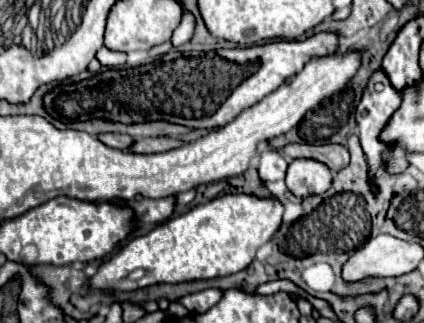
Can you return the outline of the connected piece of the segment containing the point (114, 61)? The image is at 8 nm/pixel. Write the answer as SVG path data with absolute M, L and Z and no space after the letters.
M102 47L102 49L96 53L96 57L100 59L100 63L102 63L104 67L122 65L122 63L126 61L126 53L116 53L116 51L110 51L110 49L106 49L106 47Z

